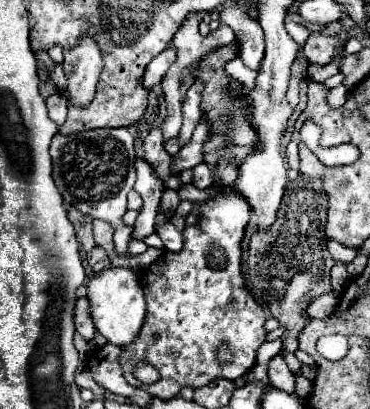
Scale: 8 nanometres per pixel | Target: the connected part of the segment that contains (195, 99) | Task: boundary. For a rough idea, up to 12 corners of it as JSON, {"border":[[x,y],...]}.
{"border":[[195,81],[183,101],[183,127],[179,147],[193,135],[201,121],[199,109],[203,83]]}

